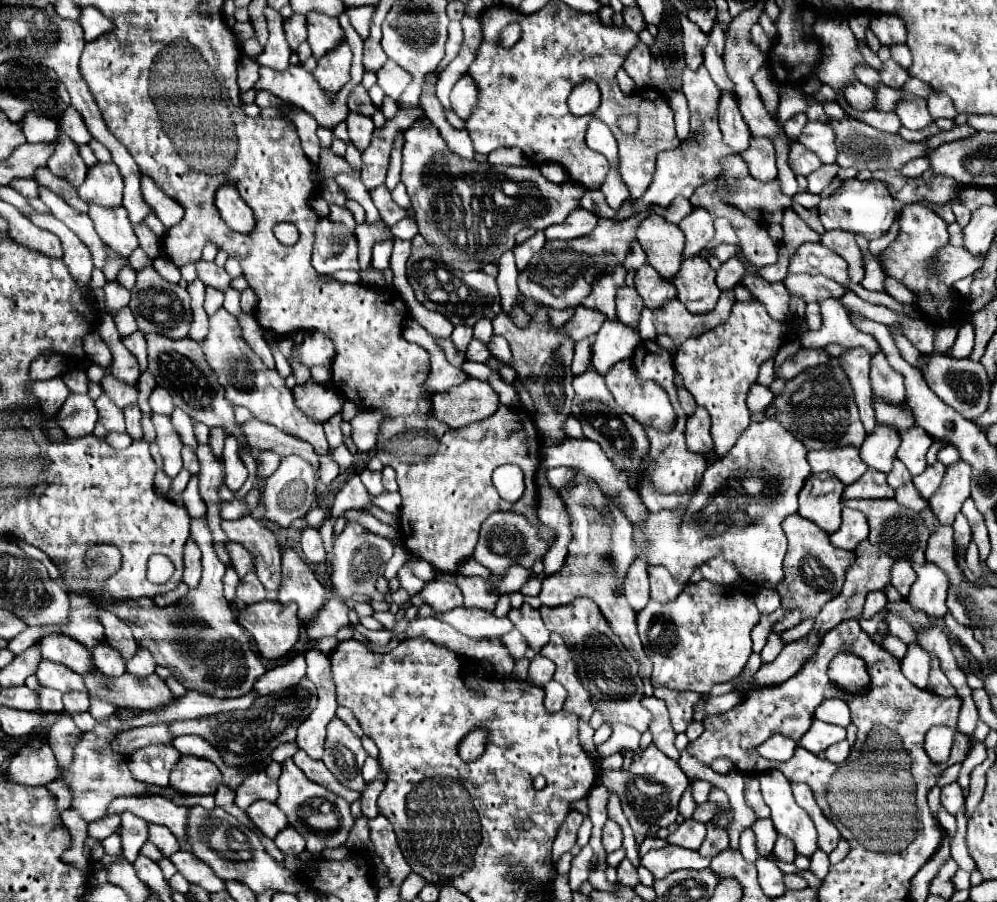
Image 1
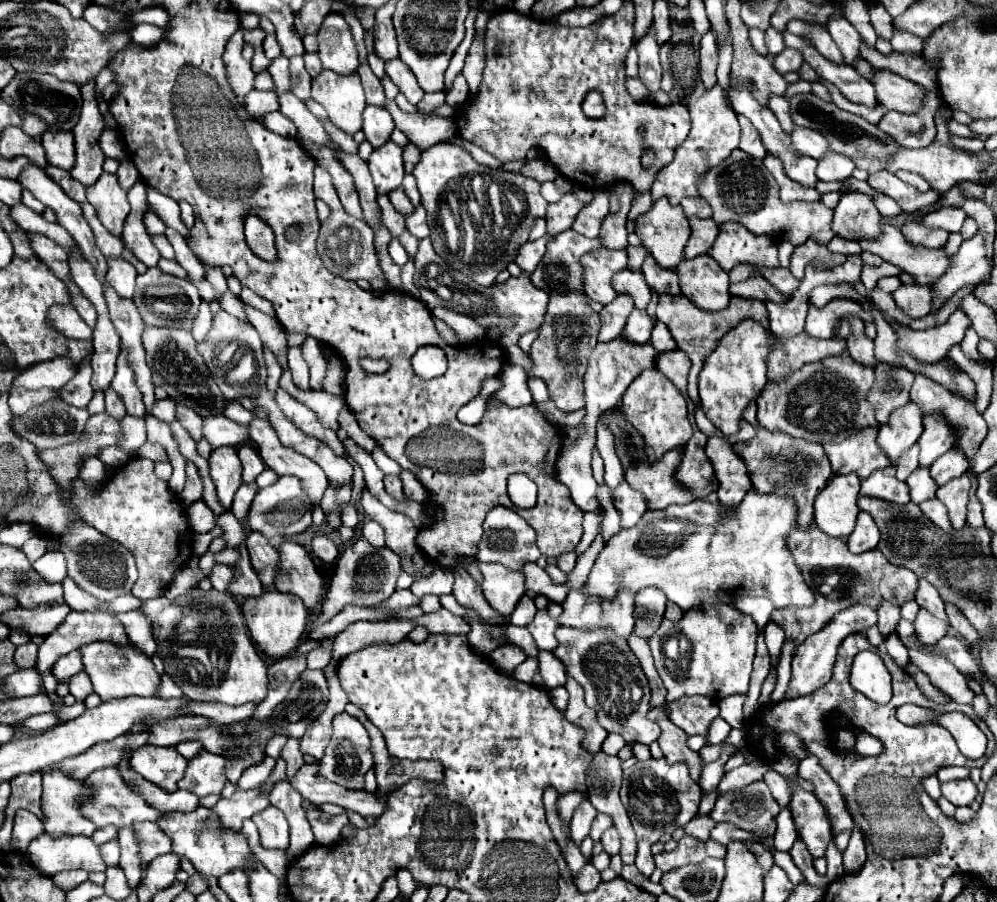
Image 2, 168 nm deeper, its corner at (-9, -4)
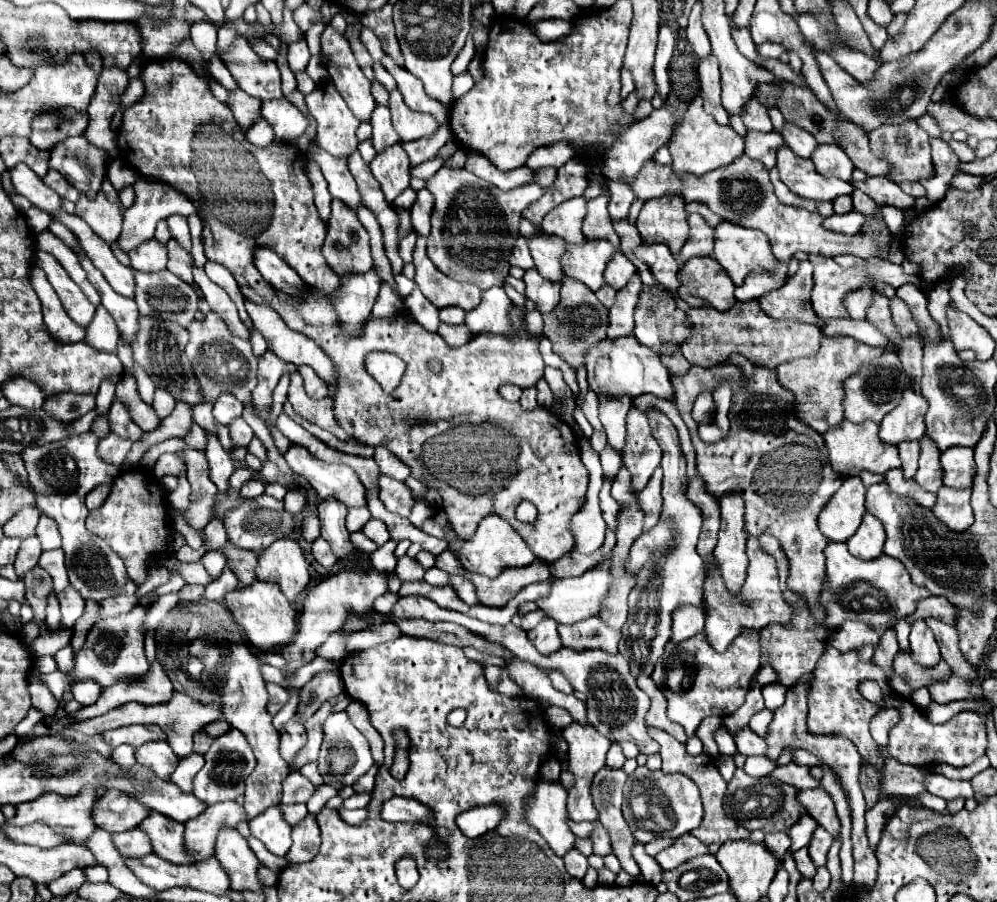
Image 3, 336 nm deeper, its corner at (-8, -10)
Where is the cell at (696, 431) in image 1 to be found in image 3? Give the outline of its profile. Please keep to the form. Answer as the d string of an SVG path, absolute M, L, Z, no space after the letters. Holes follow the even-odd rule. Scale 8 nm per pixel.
M729 492L719 496L719 508L721 508L721 530L719 530L719 542L713 550L721 574L725 578L725 584L731 592L737 592L745 580L747 572L747 554L745 554L745 508L743 498L737 492Z

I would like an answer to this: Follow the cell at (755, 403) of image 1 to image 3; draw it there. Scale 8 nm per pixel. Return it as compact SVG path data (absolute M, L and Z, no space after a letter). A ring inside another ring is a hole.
M673 296L679 310L689 316L691 322L691 336L681 342L679 350L687 358L689 364L697 364L701 368L713 368L727 360L729 354L737 352L751 360L755 366L765 366L775 370L781 362L789 362L793 358L807 358L817 354L821 346L821 330L817 332L815 324L801 324L801 322L781 322L769 318L757 300L749 302L735 302L733 308L719 312L709 306L705 308L691 308L679 296Z

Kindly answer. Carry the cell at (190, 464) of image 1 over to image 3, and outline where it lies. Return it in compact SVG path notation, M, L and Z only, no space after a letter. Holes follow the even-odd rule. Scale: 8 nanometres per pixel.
M163 454L157 462L155 462L155 466L153 466L153 476L155 478L163 478L163 476L167 476L167 474L181 474L183 472L183 460L181 458L177 458L175 454Z

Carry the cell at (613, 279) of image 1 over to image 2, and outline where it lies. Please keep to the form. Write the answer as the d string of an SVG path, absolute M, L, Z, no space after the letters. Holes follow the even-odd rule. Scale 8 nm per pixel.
M592 250L588 254L584 254L578 264L582 266L582 284L584 284L584 292L588 298L602 302L602 304L610 304L610 300L614 300L616 292L612 288L612 276L616 272L620 272L622 268L626 268L626 252L624 250Z

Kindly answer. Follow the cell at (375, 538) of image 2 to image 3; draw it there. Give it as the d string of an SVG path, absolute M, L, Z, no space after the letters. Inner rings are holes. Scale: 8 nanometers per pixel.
M387 542L383 544L381 548L377 548L369 558L371 558L371 564L377 568L377 570L383 570L383 572L393 572L395 570L395 564L397 564L397 558L395 558L395 542Z

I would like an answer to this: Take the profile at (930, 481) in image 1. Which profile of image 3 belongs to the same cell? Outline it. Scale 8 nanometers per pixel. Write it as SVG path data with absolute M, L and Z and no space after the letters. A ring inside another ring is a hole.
M949 448L941 454L943 484L953 488L969 488L973 484L975 460L973 448Z

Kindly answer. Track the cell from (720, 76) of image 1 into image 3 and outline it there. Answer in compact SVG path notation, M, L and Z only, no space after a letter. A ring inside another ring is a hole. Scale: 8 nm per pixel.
M787 146L777 150L777 170L781 182L795 194L809 200L833 200L839 194L851 194L853 186L839 178L825 178L817 174L811 160L795 156Z

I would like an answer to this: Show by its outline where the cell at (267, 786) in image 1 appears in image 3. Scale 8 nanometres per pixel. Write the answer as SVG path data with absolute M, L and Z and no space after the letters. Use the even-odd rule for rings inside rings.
M219 802L209 806L197 818L185 822L185 846L193 850L193 854L201 860L207 860L215 854L213 846L219 830L237 828L237 824L245 818L245 810L239 802Z

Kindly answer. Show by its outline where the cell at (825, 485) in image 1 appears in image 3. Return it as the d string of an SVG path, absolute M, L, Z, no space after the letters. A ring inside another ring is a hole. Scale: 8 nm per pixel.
M859 476L845 478L843 486L823 506L819 530L831 542L845 542L861 524L865 514L865 486Z

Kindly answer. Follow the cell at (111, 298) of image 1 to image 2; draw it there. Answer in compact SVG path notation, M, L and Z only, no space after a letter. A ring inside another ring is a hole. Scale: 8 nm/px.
M106 258L108 262L108 274L106 282L122 296L122 298L132 298L134 294L134 282L136 282L136 268L126 262L124 258Z

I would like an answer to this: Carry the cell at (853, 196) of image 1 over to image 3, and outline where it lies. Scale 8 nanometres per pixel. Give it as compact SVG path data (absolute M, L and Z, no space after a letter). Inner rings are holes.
M851 210L849 214L833 214L829 218L825 218L825 228L841 232L841 234L859 234L863 228L865 216L857 210Z

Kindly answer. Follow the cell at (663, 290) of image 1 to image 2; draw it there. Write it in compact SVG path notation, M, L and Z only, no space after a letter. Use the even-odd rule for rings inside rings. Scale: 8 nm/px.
M650 254L646 256L642 264L642 272L646 276L646 282L650 288L654 288L658 294L680 294L680 284L678 284L678 274L670 268L662 268Z

